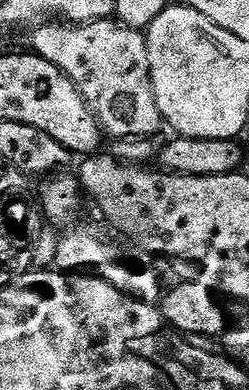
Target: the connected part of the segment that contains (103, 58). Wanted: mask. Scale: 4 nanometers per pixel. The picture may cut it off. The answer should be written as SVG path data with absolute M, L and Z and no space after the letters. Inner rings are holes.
M110 18L81 24L50 20L38 28L30 38L33 53L56 64L60 72L70 77L111 139L150 140L158 129L163 129L162 113L152 88L148 44L143 31L133 30Z

